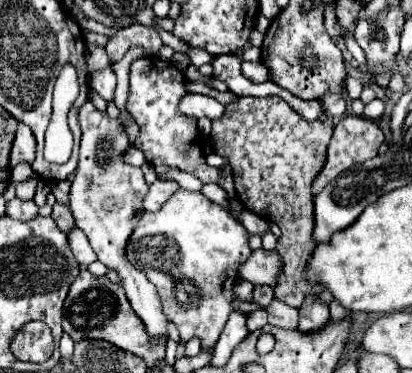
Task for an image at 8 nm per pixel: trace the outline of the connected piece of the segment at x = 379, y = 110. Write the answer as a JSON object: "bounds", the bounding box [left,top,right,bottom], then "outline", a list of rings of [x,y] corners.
{"bounds":[363,98,385,118],"outline":[[[373,98],[367,106],[365,106],[365,110],[363,110],[363,114],[367,116],[367,118],[379,118],[381,114],[383,114],[383,110],[385,110],[385,102],[381,100],[381,98]]]}

